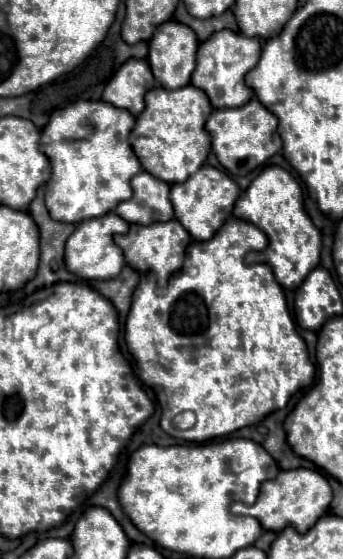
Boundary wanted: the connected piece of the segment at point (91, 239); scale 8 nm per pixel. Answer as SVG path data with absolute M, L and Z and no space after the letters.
M110 211L102 217L96 217L96 219L82 221L66 241L66 259L64 261L66 261L68 271L72 271L74 275L78 275L82 279L112 279L112 277L116 277L124 267L124 253L114 243L114 235L126 233L126 231L128 231L128 223L124 219L120 219L120 215L116 215L114 211Z

